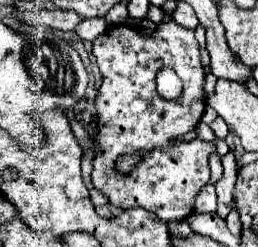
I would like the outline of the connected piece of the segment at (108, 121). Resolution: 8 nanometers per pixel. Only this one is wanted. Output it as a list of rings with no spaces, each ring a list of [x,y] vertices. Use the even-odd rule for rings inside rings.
[[[173,20],[169,24],[157,24],[151,36],[145,36],[139,28],[119,24],[93,40],[93,56],[103,78],[95,96],[97,150],[93,156],[93,186],[117,208],[139,206],[163,222],[185,220],[193,212],[201,186],[209,182],[207,160],[216,152],[213,141],[199,138],[172,143],[175,138],[195,130],[205,112],[205,68],[195,32]],[[163,66],[171,66],[183,80],[183,92],[177,100],[165,100],[155,90],[155,76]],[[125,154],[139,154],[143,160],[133,170],[119,172],[115,164]]]

